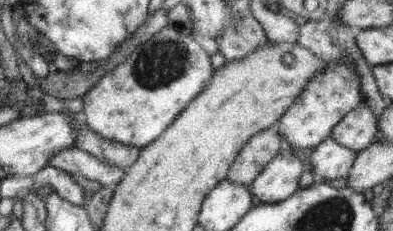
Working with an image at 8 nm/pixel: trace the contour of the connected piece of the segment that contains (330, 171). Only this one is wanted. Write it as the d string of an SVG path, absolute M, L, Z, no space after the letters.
M325 138L313 148L313 153L305 159L307 168L315 175L327 179L347 178L358 152L351 150L333 138Z

